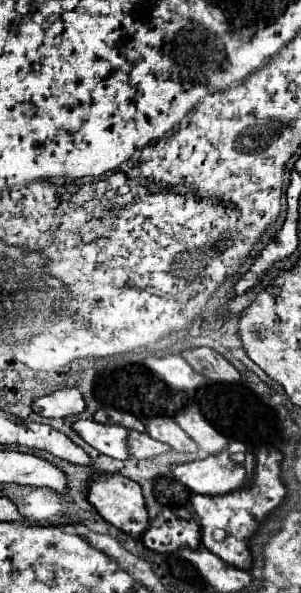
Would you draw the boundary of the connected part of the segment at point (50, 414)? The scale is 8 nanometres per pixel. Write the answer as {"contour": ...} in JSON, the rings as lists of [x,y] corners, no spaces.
{"contour":[[[62,388],[48,396],[36,398],[32,410],[44,418],[64,418],[84,410],[84,398],[78,388]]]}

